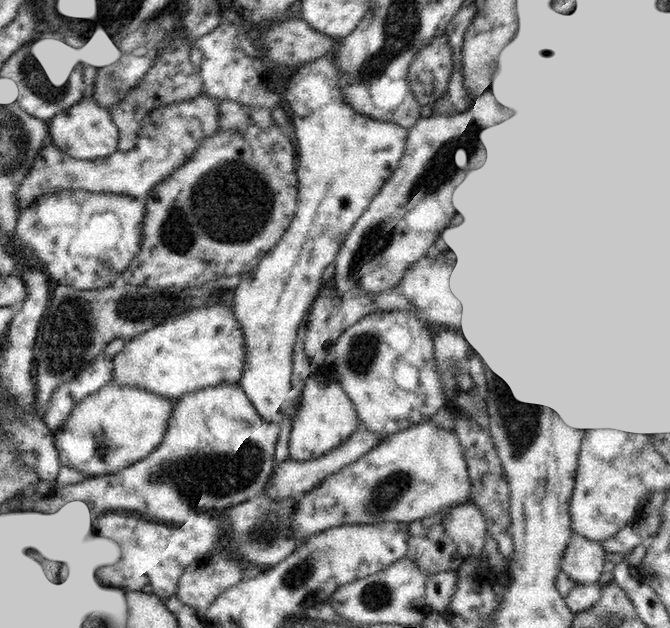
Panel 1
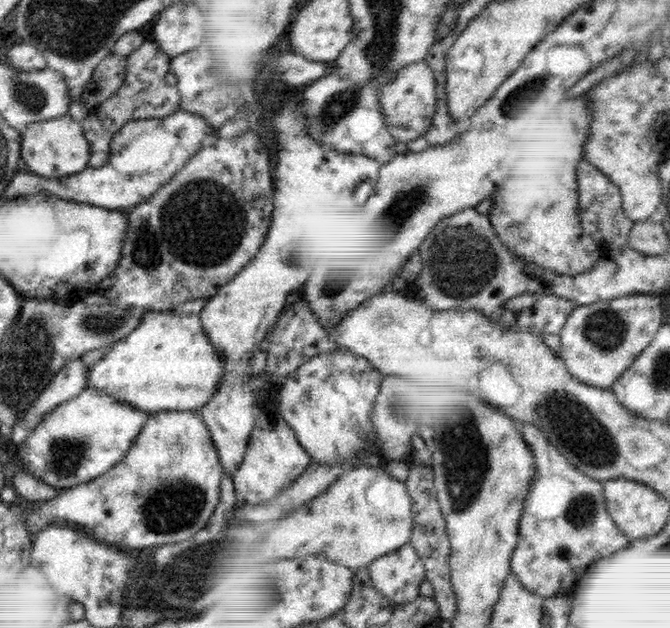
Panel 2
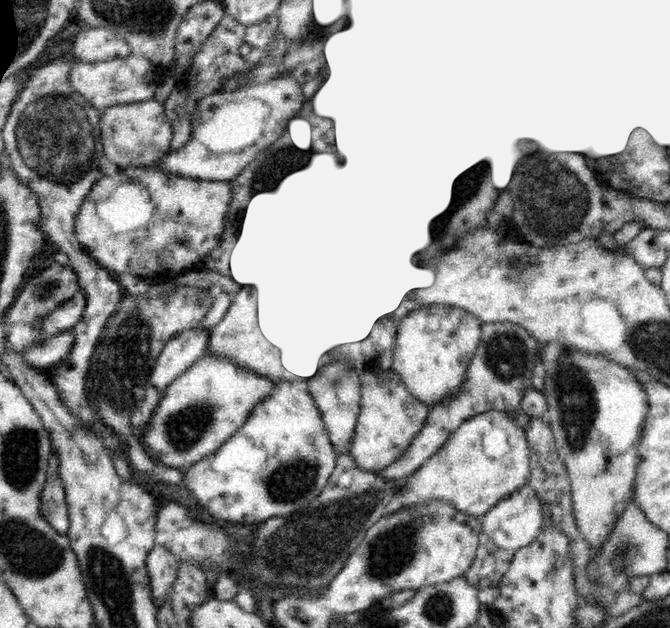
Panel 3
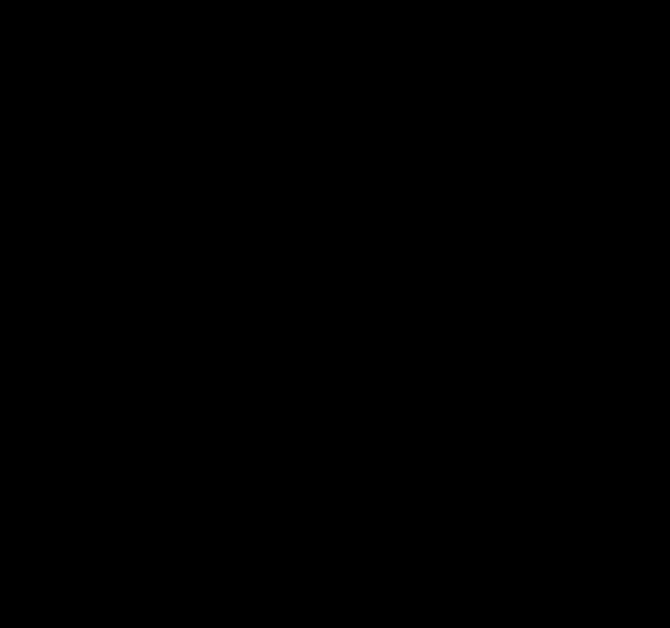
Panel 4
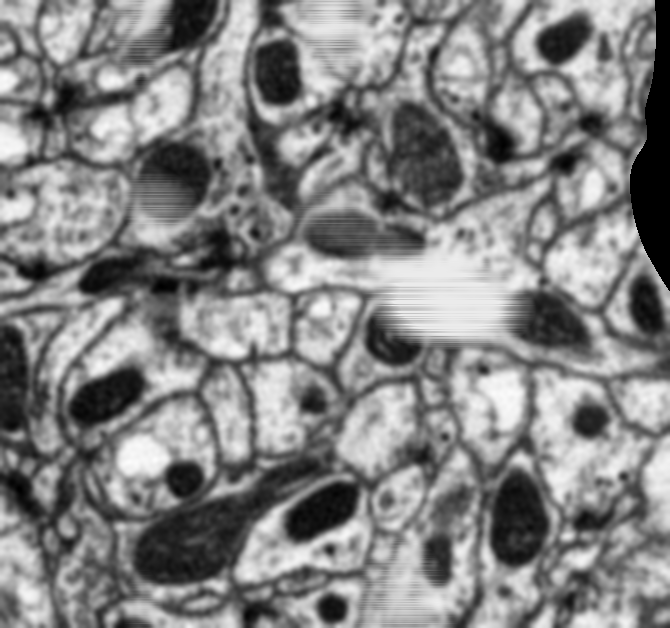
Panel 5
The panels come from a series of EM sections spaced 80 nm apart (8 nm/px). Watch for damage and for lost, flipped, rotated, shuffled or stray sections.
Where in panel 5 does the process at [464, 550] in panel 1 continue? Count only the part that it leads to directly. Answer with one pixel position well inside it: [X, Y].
[396, 499]

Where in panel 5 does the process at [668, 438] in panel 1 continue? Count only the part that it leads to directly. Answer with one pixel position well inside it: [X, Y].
[650, 403]

